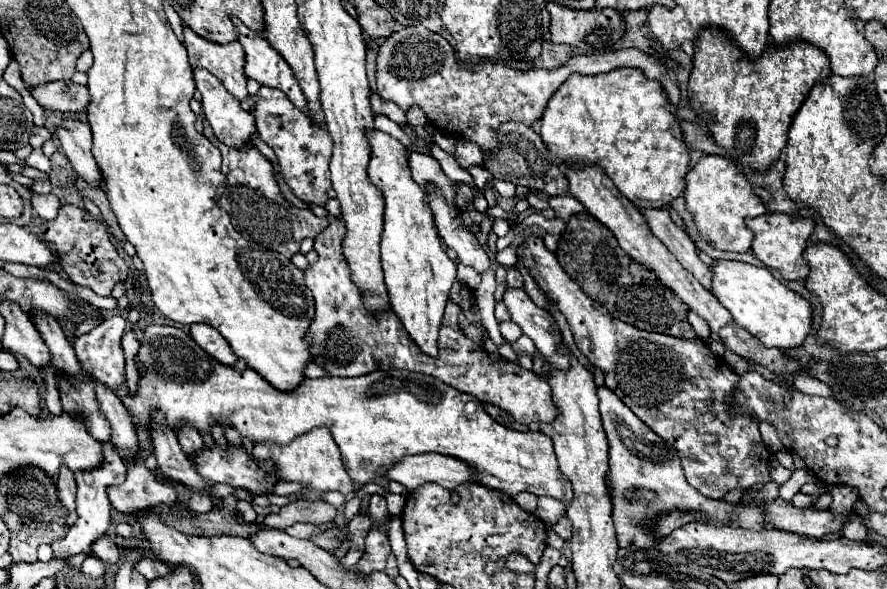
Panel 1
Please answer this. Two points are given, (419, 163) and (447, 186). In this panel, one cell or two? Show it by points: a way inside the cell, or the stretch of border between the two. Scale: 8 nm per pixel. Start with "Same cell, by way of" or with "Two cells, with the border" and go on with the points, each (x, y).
Same cell, by way of (434, 177)

